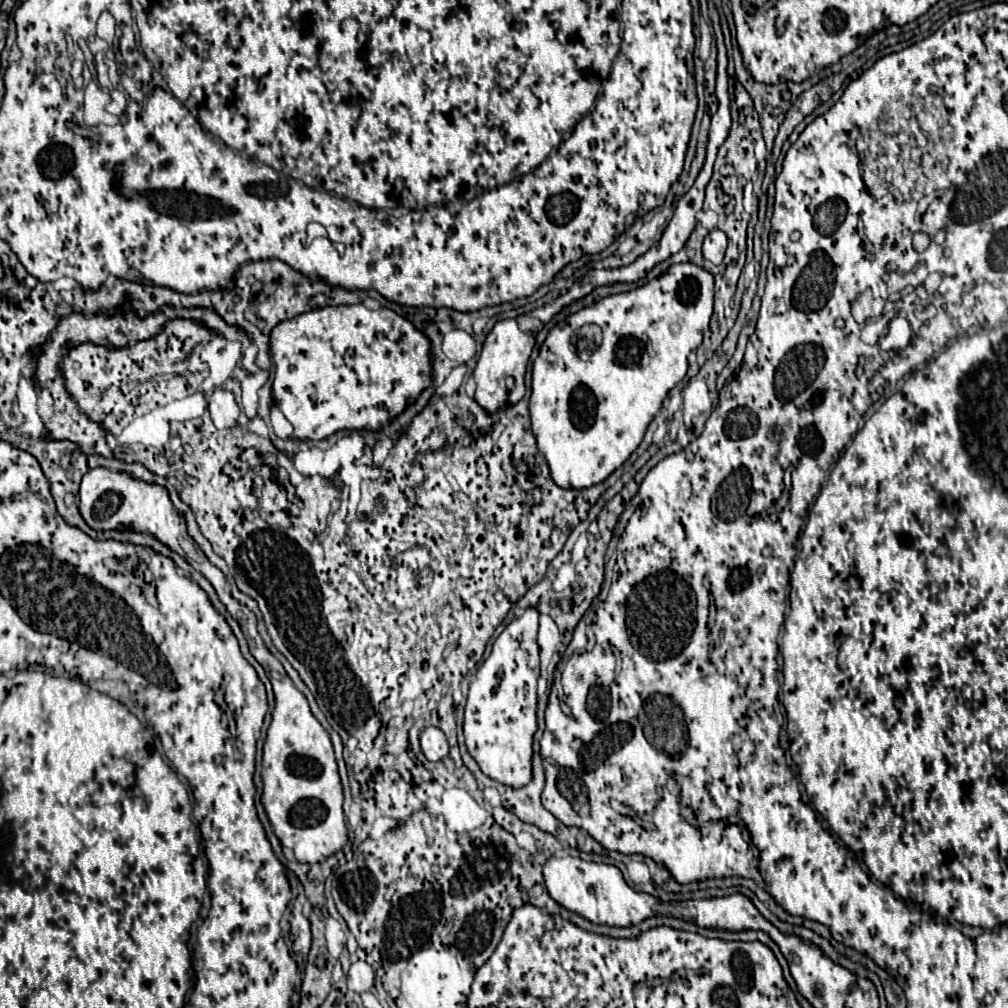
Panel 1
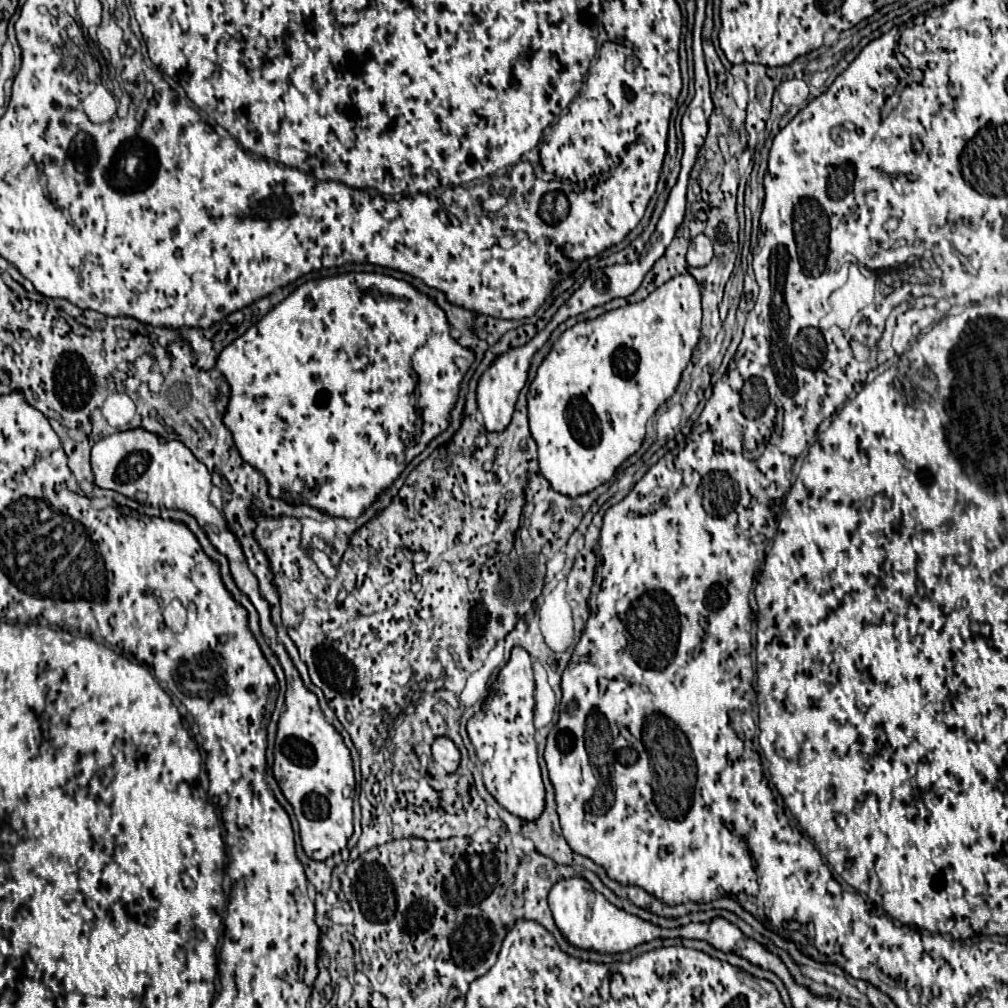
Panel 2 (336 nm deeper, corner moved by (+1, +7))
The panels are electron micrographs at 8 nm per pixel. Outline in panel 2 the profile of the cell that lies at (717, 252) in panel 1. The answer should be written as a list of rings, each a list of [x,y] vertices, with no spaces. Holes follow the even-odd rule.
[[[697,235],[691,239],[689,251],[687,251],[687,263],[691,267],[703,267],[713,259],[713,245],[707,235]]]

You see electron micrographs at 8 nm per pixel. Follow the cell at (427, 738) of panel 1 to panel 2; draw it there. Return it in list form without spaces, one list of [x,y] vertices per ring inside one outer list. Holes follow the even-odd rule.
[[[435,737],[433,745],[431,745],[431,751],[433,751],[433,759],[449,773],[457,771],[459,767],[459,749],[455,747],[455,743],[447,737]]]

